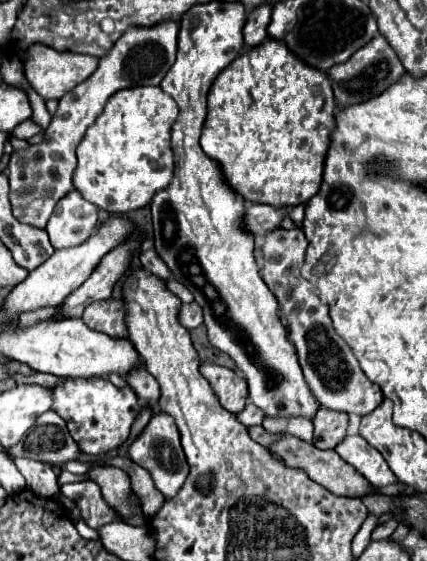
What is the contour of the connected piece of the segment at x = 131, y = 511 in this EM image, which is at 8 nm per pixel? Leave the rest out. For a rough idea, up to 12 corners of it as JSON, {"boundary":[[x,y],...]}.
{"boundary":[[111,464],[91,466],[109,506],[133,526],[143,526],[141,510],[129,504],[131,482]]}

